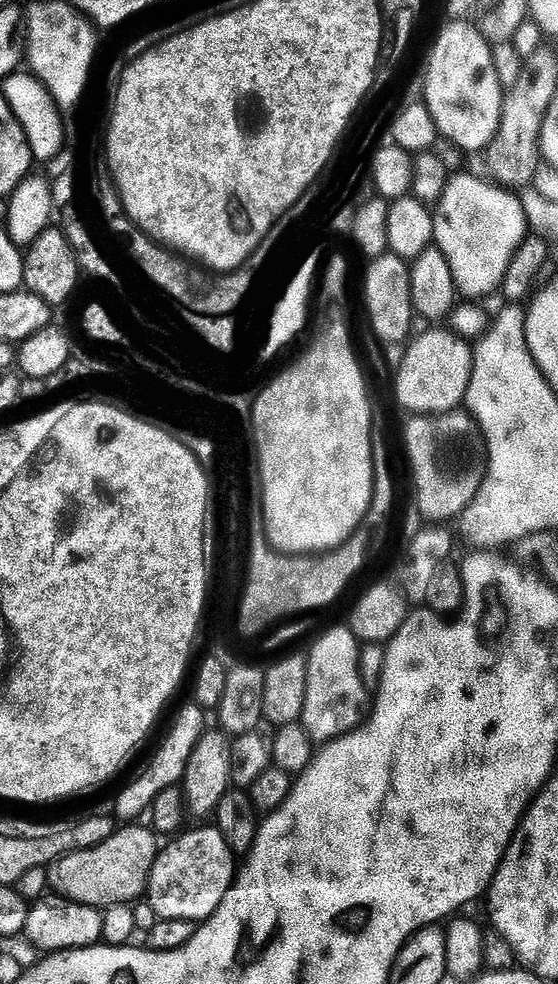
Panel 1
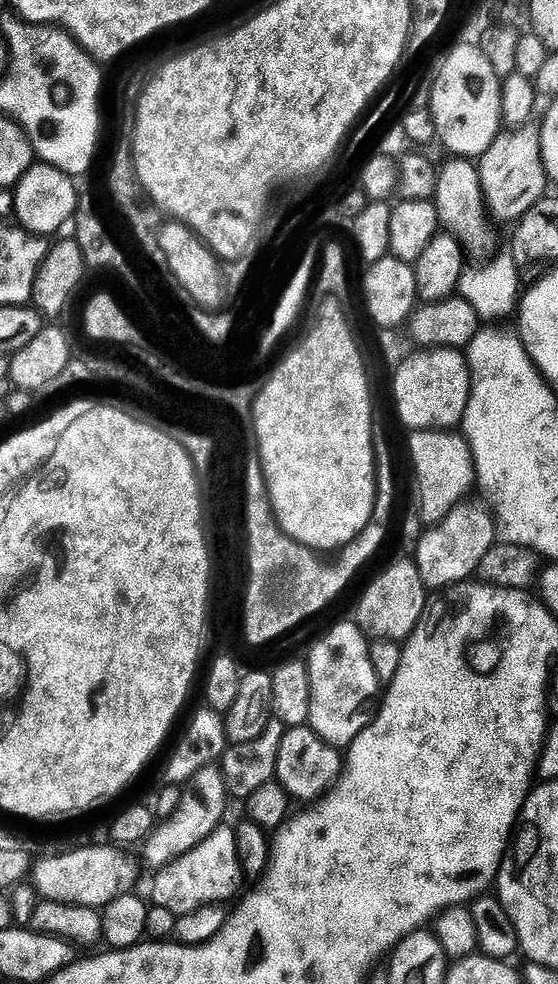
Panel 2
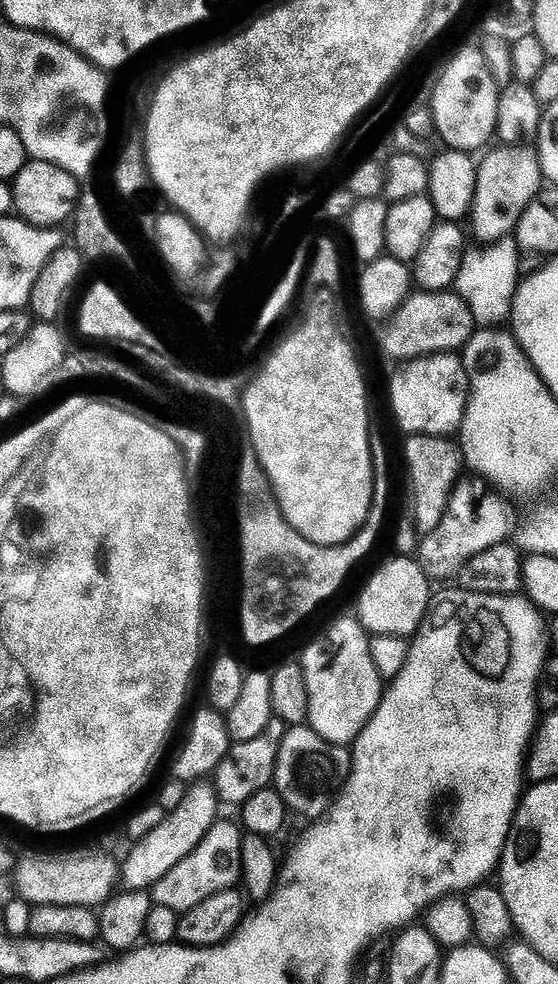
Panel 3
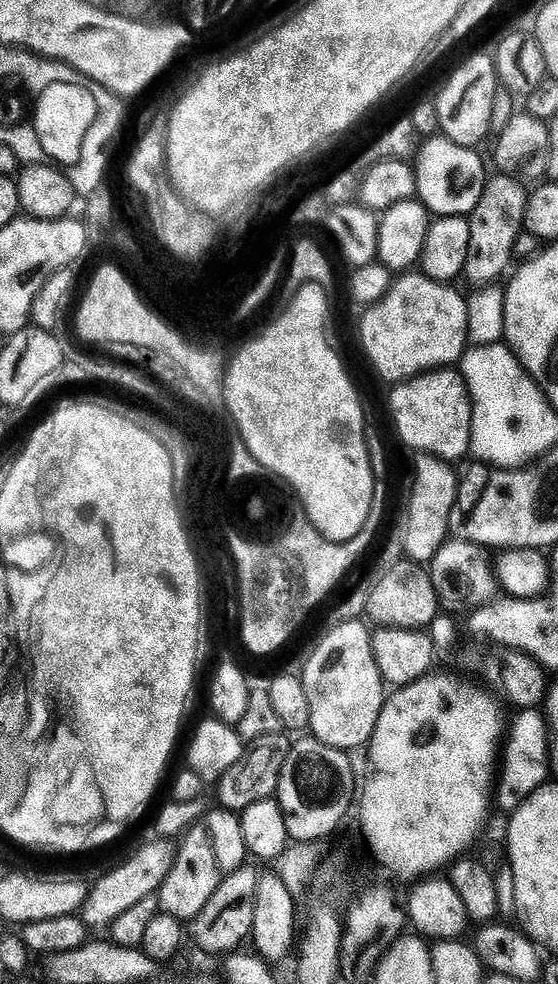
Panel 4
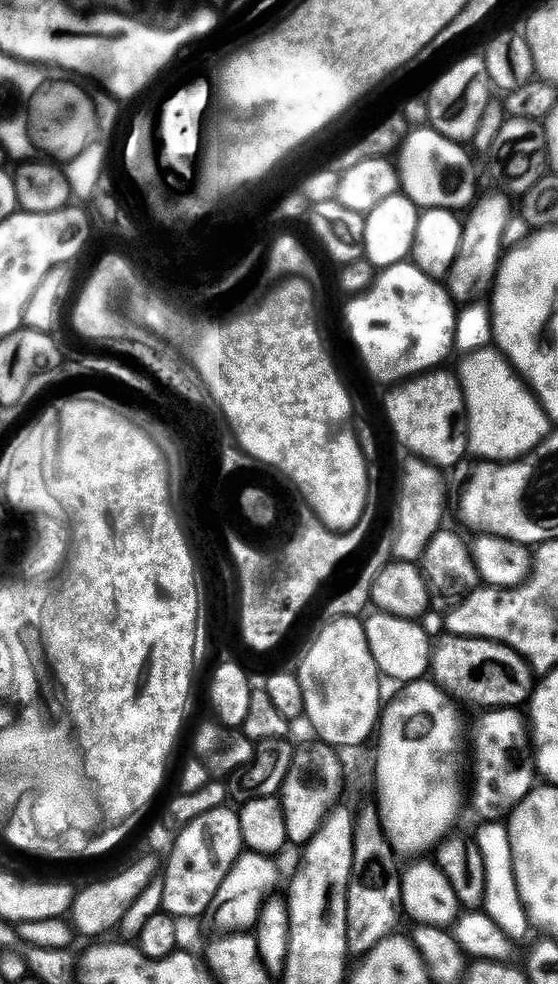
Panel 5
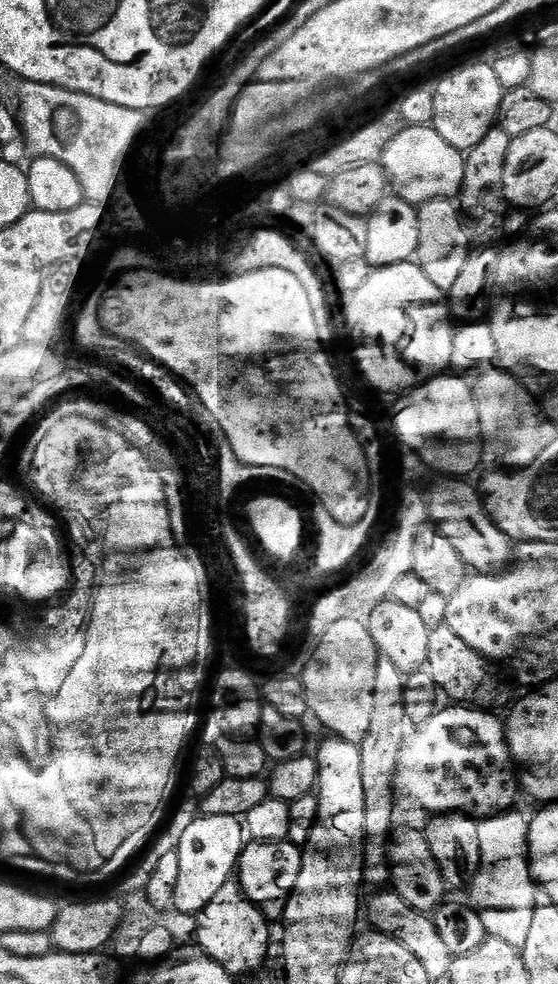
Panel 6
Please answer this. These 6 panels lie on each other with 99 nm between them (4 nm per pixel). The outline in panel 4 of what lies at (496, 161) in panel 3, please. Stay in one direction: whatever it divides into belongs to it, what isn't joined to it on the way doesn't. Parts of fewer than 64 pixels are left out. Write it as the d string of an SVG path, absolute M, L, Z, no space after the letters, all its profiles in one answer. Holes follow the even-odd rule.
M496 174L484 185L482 198L477 202L472 215L467 217L470 226L470 250L468 251L467 279L488 284L498 280L512 260L516 239L522 236L524 215L528 205L529 189L523 188L512 174Z

